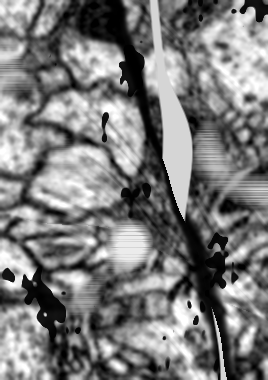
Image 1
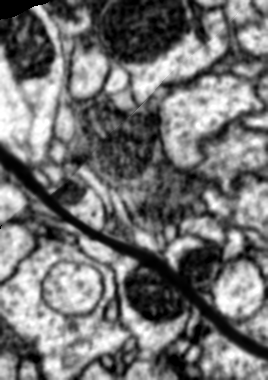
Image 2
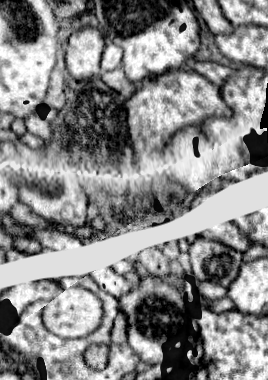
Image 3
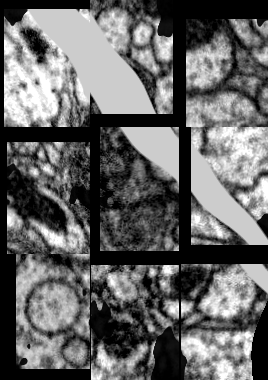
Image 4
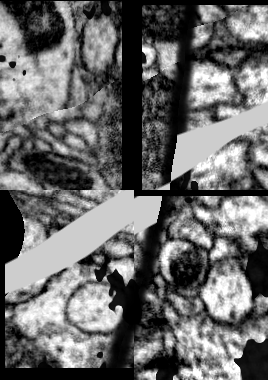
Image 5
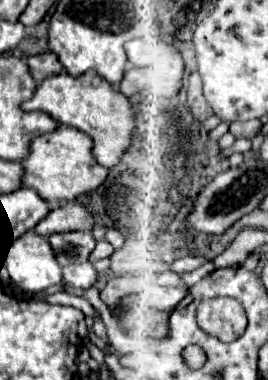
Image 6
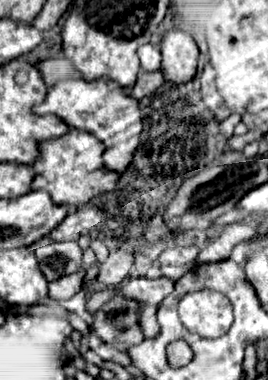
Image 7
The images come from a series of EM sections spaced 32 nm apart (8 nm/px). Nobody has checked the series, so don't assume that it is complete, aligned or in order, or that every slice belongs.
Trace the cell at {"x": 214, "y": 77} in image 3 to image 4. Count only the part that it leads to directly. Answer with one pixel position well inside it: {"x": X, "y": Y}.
{"x": 248, "y": 84}

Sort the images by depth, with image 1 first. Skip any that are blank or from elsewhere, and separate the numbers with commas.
1, 6, 7, 4, 3, 5, 2

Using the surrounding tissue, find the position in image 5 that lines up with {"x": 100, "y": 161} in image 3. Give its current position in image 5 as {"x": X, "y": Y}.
{"x": 154, "y": 149}

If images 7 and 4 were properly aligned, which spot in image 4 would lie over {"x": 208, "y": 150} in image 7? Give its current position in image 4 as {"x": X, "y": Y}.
{"x": 67, "y": 179}

